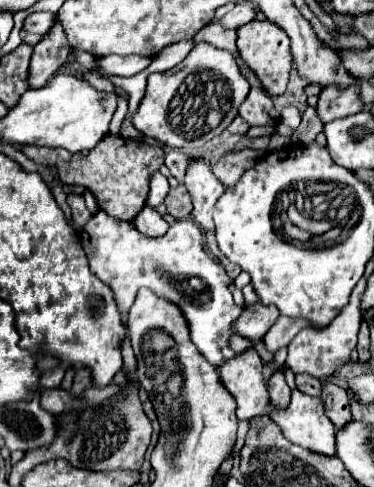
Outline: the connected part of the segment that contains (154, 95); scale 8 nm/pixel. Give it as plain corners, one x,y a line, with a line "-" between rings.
196,43
180,65
176,65
174,69
170,69
166,73
150,73
148,75
146,93
140,101
136,115
132,117
132,123
138,131
158,139
164,145
202,147
212,137
220,135
236,119
238,107
246,99
248,89
250,89
250,85
248,85
246,77
240,73
240,67
236,65
230,51
218,49
210,43

